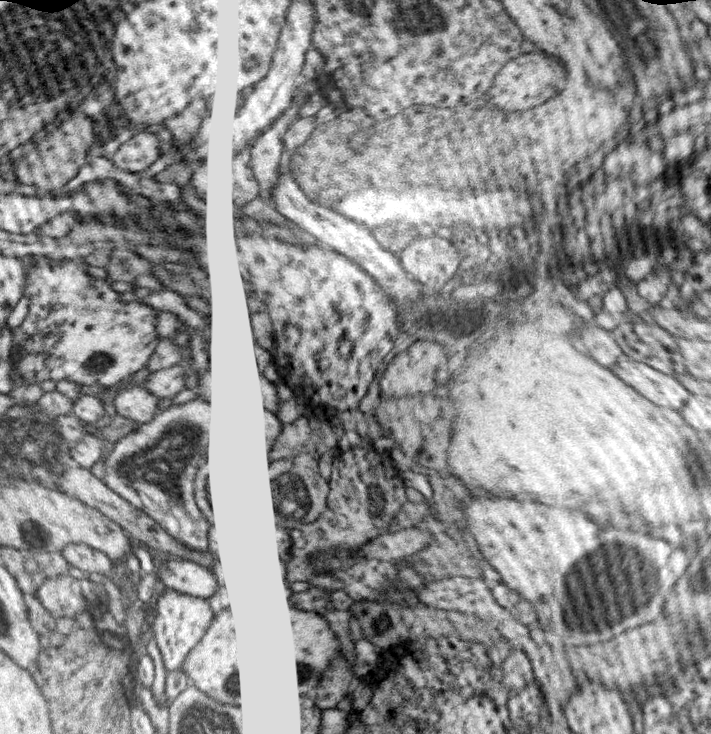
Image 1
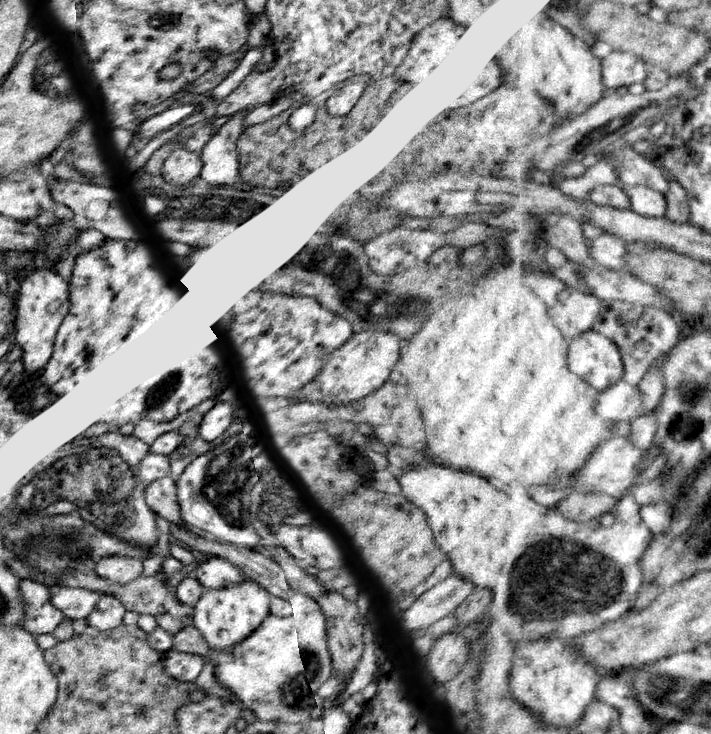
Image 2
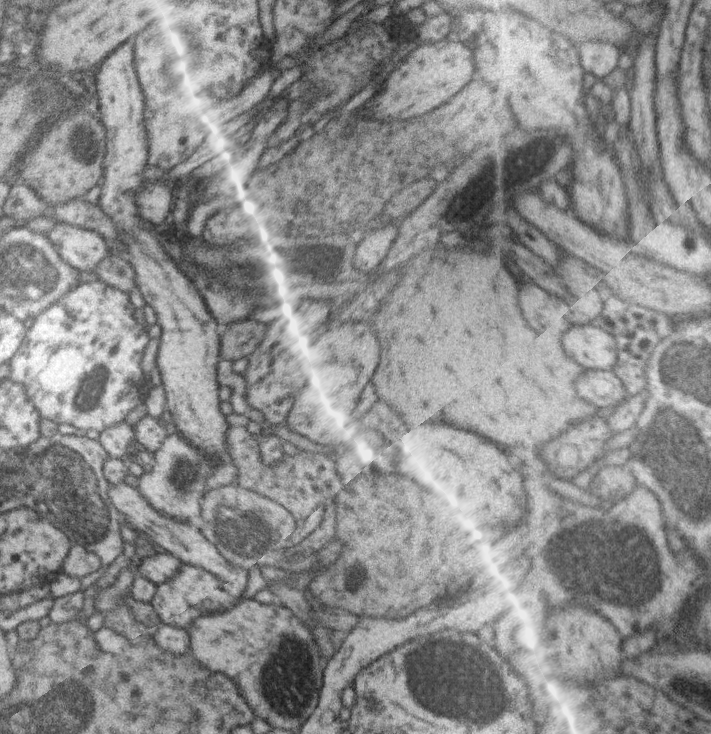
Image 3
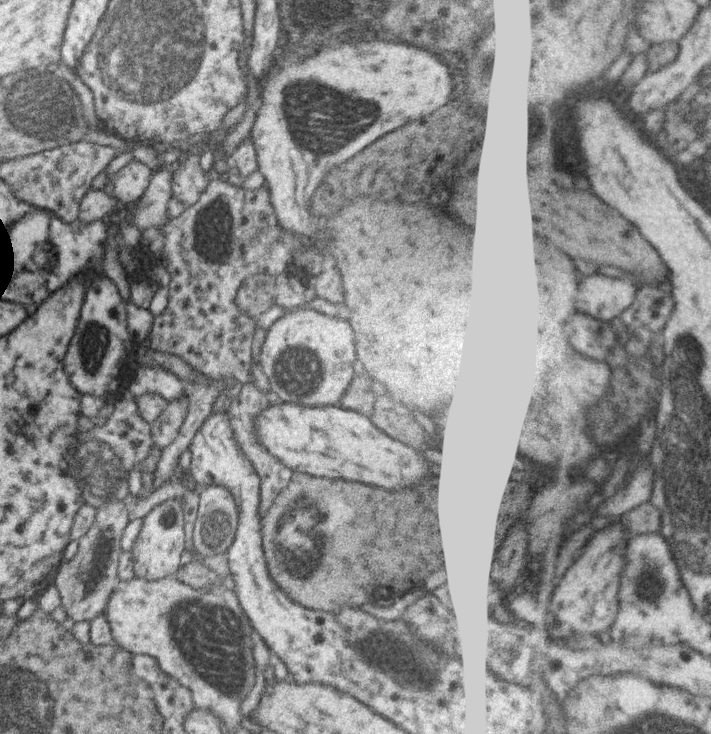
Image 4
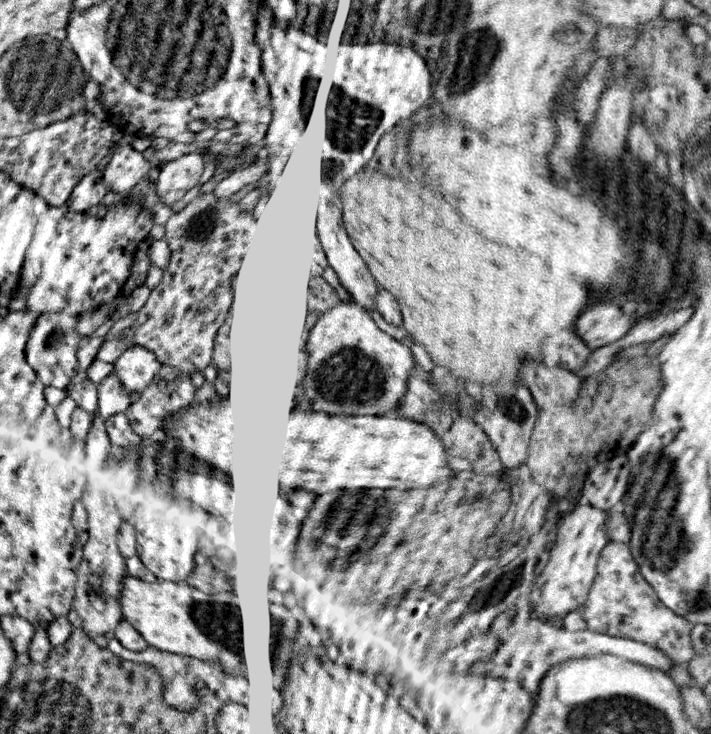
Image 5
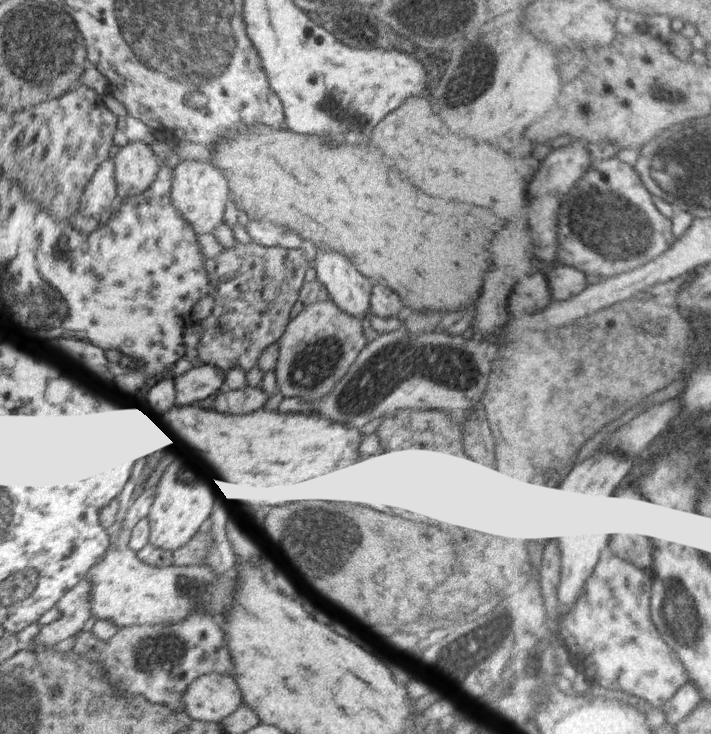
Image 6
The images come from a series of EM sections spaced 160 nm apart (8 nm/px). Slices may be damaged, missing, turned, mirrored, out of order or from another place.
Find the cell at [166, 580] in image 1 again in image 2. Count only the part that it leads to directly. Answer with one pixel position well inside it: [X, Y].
[216, 573]

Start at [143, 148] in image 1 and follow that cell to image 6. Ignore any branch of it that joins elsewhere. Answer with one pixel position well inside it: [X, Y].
[134, 167]

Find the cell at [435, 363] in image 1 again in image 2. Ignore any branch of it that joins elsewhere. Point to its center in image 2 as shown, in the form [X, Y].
[353, 370]

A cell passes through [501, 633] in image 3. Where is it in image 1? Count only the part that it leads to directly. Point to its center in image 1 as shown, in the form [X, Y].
[517, 670]

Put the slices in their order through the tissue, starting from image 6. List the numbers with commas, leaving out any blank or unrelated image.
6, 5, 4, 3, 2, 1

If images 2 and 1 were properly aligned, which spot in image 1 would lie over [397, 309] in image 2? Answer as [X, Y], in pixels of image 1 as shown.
[431, 317]

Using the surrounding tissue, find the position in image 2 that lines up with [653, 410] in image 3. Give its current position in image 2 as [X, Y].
[637, 422]

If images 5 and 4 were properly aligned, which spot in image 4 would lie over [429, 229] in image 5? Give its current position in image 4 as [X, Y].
[399, 223]

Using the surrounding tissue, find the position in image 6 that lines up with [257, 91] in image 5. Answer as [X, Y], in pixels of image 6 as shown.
[269, 88]

